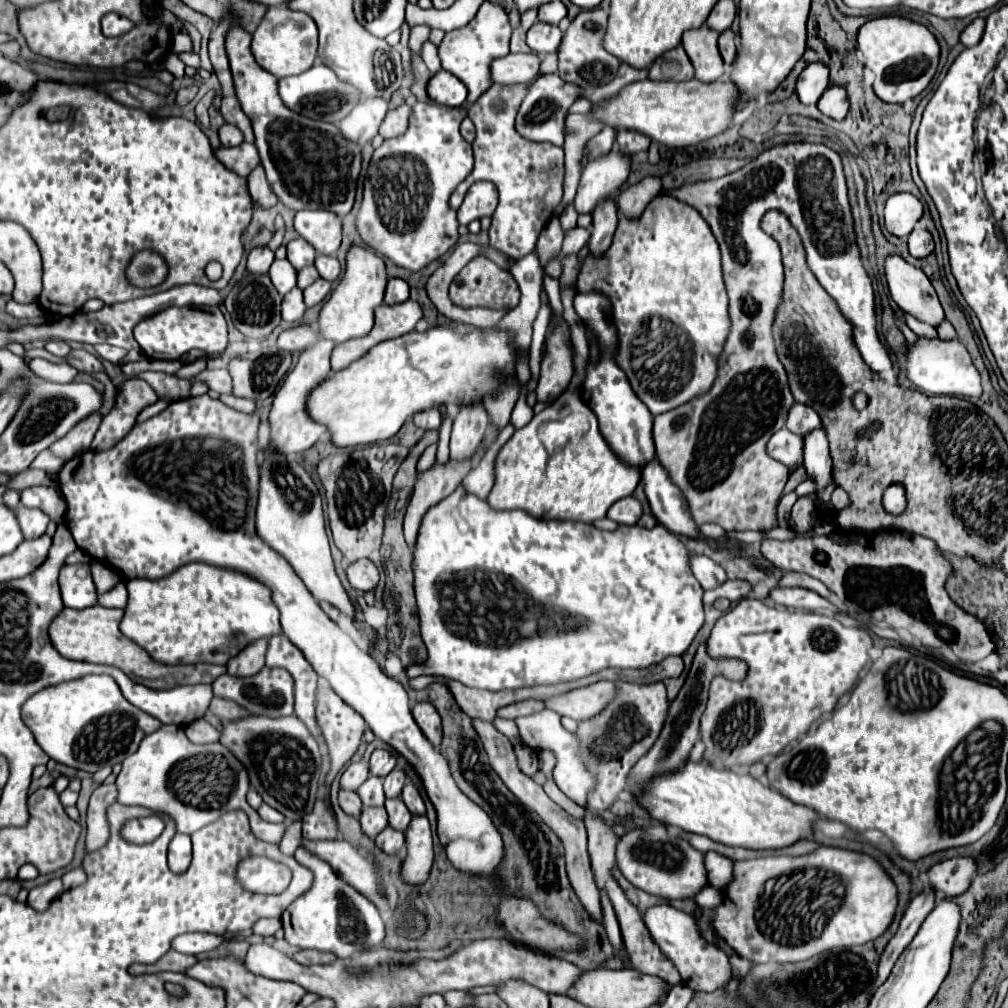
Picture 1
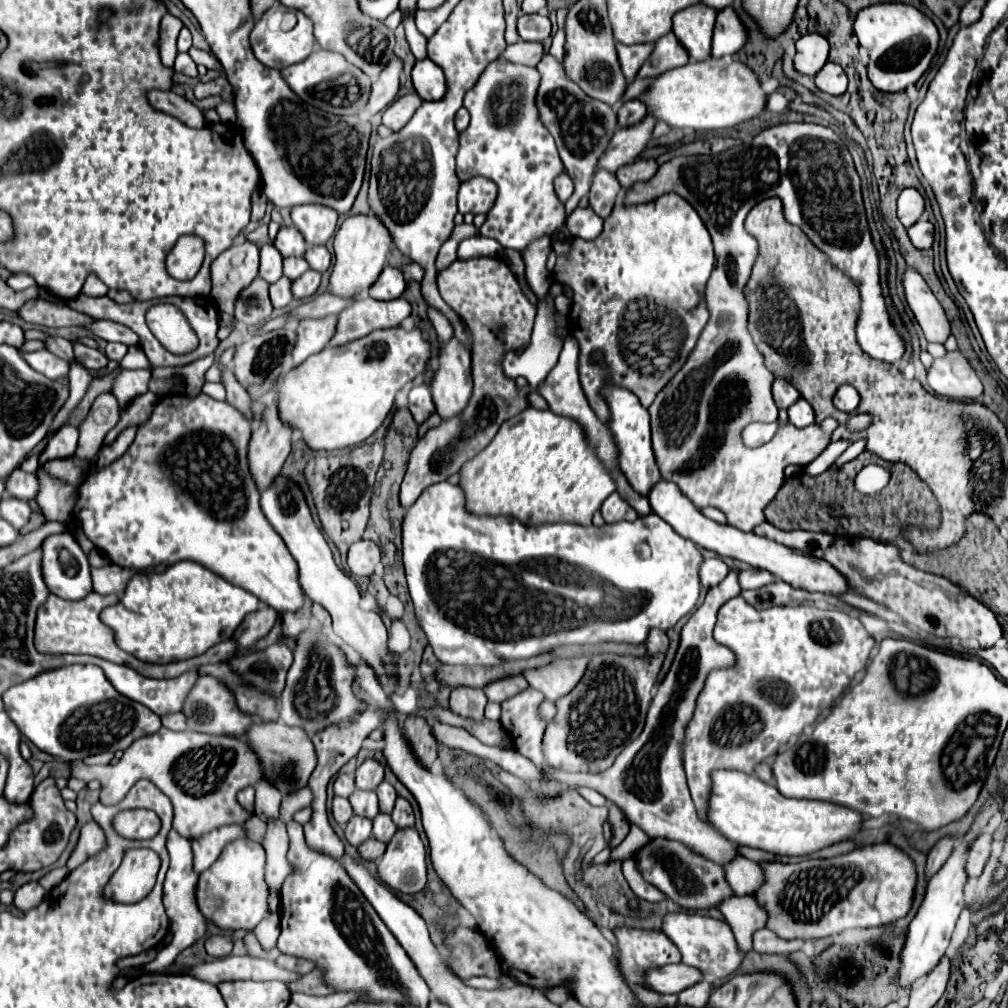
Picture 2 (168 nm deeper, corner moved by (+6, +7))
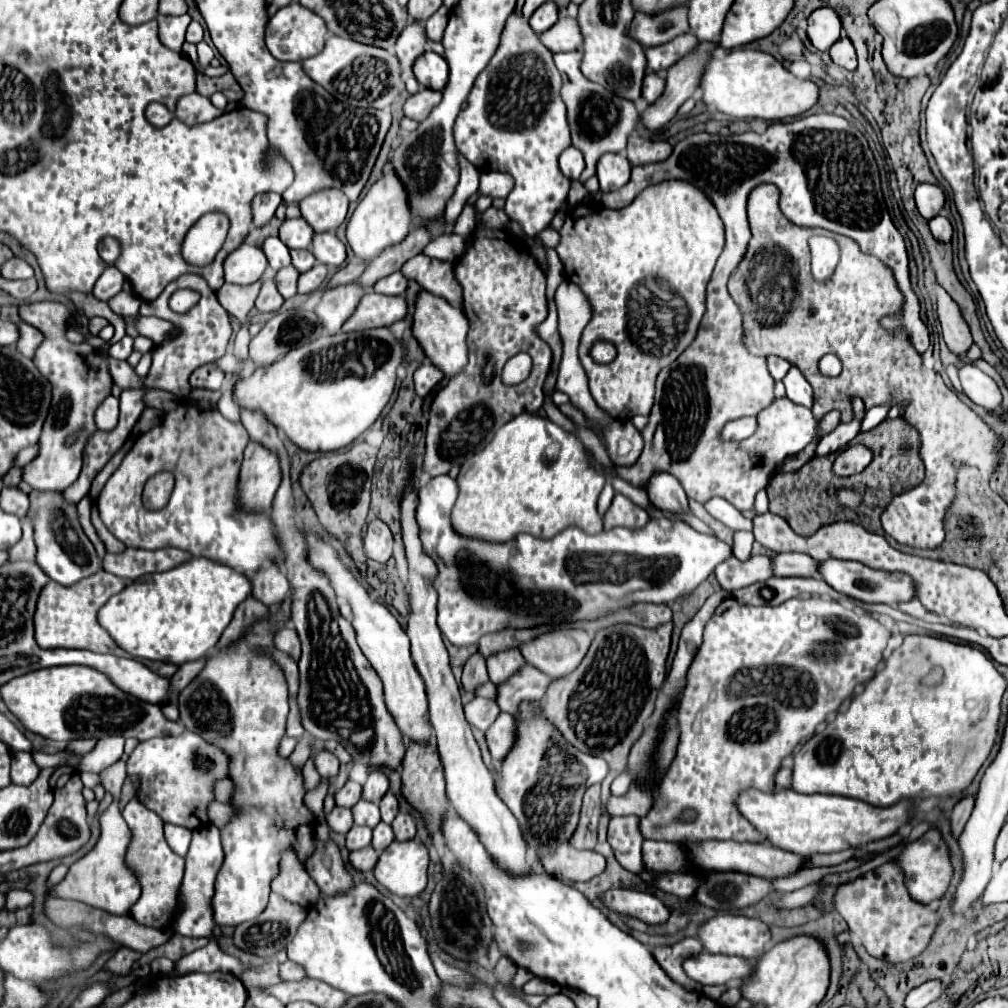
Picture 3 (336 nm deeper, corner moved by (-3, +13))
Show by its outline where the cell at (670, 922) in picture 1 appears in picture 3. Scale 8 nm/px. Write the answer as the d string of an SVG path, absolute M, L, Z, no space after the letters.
M717 915L699 927L699 941L709 953L761 959L771 939L769 925L743 915Z

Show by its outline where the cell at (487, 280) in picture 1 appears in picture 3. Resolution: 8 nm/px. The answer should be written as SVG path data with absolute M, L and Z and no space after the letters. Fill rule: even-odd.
M477 227L471 233L469 247L455 263L455 277L463 287L463 309L465 317L469 319L469 361L461 375L455 375L435 397L431 405L429 425L427 425L427 453L425 453L425 471L435 475L445 475L453 465L461 465L465 455L481 451L495 435L499 427L503 427L509 419L517 417L519 413L535 413L543 405L543 383L549 373L551 365L551 349L549 345L539 339L533 327L547 317L547 301L545 301L545 273L541 271L539 263L535 261L529 245L511 233L509 229L487 229ZM517 353L529 353L533 357L533 371L527 381L519 385L505 385L501 383L501 371L507 359Z

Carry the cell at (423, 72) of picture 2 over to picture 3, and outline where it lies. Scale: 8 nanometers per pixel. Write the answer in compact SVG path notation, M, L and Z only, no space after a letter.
M425 51L413 65L413 73L417 77L417 81L427 87L427 89L435 89L441 91L447 85L447 75L449 75L449 67L447 61L433 53L433 51Z

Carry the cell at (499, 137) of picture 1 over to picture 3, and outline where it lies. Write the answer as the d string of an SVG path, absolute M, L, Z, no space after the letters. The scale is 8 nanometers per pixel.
M517 11L509 15L503 27L497 53L475 79L475 85L467 95L467 107L459 111L453 133L457 149L479 171L503 171L513 175L515 187L505 203L505 213L523 227L527 237L535 237L539 231L549 227L553 215L567 201L569 193L569 179L561 175L557 159L561 151L571 145L571 131L565 103L561 99L561 73L553 63L553 53L539 41L539 35L529 27L529 21Z

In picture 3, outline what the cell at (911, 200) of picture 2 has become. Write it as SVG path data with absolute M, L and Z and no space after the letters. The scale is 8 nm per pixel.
M923 183L923 185L917 185L917 189L915 189L915 203L917 203L919 213L925 219L933 219L943 209L945 195L943 195L941 187Z

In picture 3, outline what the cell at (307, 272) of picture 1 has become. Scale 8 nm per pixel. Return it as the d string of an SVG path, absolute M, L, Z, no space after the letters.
M291 249L291 259L293 259L293 267L299 273L309 271L317 263L317 259L313 257L313 253L311 251L305 251L305 249Z

